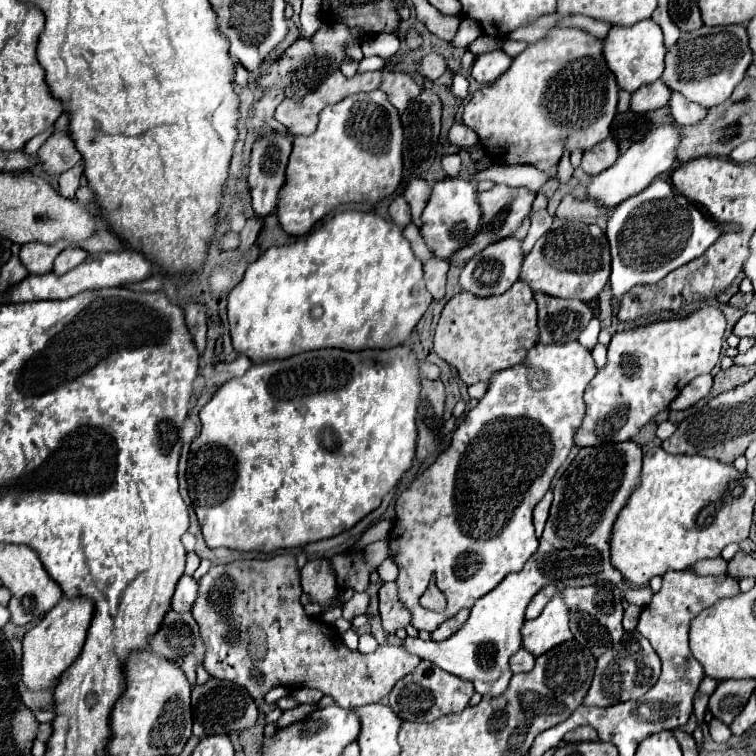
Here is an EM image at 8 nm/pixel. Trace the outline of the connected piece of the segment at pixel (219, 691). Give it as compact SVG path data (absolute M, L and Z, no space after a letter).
M208 679L204 685L196 685L192 689L192 711L194 711L194 735L204 737L204 735L216 735L216 733L234 733L242 729L254 727L258 719L258 709L254 699L246 691L244 699L244 687L238 687L230 681L222 679Z

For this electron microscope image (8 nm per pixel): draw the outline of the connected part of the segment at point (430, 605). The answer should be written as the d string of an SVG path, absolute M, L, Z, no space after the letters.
M430 584L426 592L420 598L420 603L428 609L443 611L446 607L446 599L435 584Z

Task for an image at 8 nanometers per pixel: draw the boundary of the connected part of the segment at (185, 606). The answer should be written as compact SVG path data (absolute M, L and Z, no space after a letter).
M184 575L178 583L178 587L176 587L174 597L172 597L172 609L178 611L178 613L190 611L196 597L198 597L198 583L192 577Z

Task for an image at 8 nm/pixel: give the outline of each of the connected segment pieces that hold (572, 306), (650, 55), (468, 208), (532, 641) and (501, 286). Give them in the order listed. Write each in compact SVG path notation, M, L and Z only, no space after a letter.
M534 293L538 303L538 327L542 343L574 341L576 335L590 323L594 311L578 299L560 299L546 293Z
M652 19L640 21L632 27L612 27L602 43L604 43L602 55L604 55L610 71L616 75L620 89L634 93L638 87L660 79L660 75L664 71L666 47L662 41L662 29Z
M446 177L442 181L436 181L428 205L422 213L422 229L420 229L432 255L440 259L448 259L454 251L458 251L478 233L478 223L480 223L478 191L472 185L472 181L458 177L454 179Z
M556 593L548 601L548 605L544 607L544 611L534 621L526 621L522 625L522 647L526 651L530 651L534 657L540 657L542 653L546 653L552 647L556 647L556 645L560 645L564 641L570 641L570 639L572 639L572 631L568 627L568 607L566 607L566 603L564 603L564 599L562 599L560 593Z
M506 237L488 245L484 251L474 255L460 273L460 285L478 297L502 295L514 281L518 281L522 251L520 241Z

